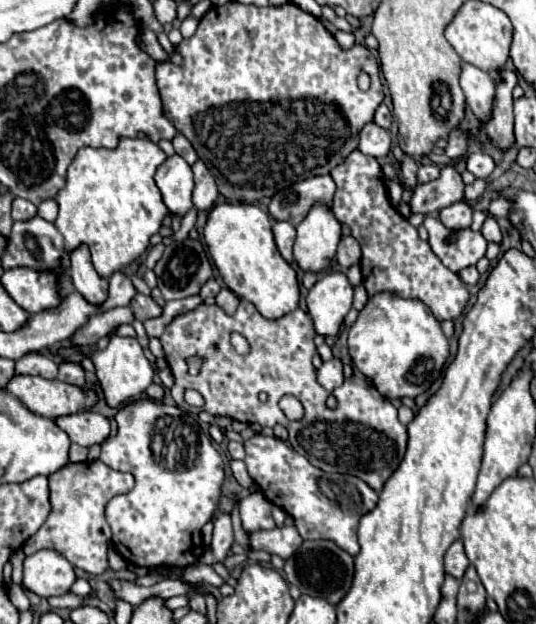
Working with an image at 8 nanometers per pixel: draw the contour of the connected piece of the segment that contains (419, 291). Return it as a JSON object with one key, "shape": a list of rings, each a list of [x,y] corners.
{"shape":[[[356,149],[344,163],[334,167],[330,175],[336,183],[332,213],[340,223],[350,227],[352,237],[362,247],[360,269],[364,277],[362,285],[368,297],[386,291],[402,299],[418,299],[434,313],[438,321],[456,321],[462,315],[470,295],[458,275],[442,265],[430,245],[418,237],[416,227],[410,225],[410,221],[404,219],[390,203],[378,161]]]}

